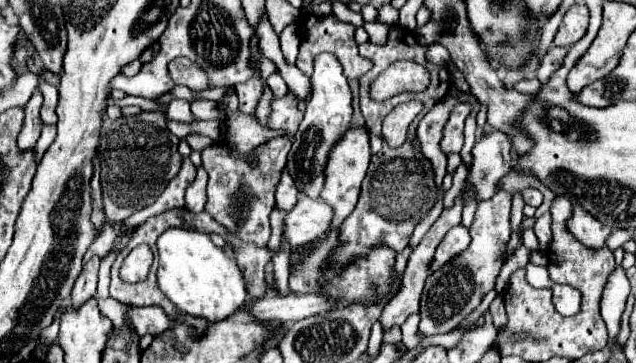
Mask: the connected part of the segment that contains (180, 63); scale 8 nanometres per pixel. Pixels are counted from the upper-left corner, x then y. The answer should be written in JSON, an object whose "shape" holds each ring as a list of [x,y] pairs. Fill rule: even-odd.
{"shape":[[[186,57],[172,60],[168,65],[168,71],[176,84],[188,86],[194,92],[202,92],[202,90],[210,88],[210,80],[208,80],[206,72],[202,72],[202,68],[198,68],[198,64],[194,64]]]}

